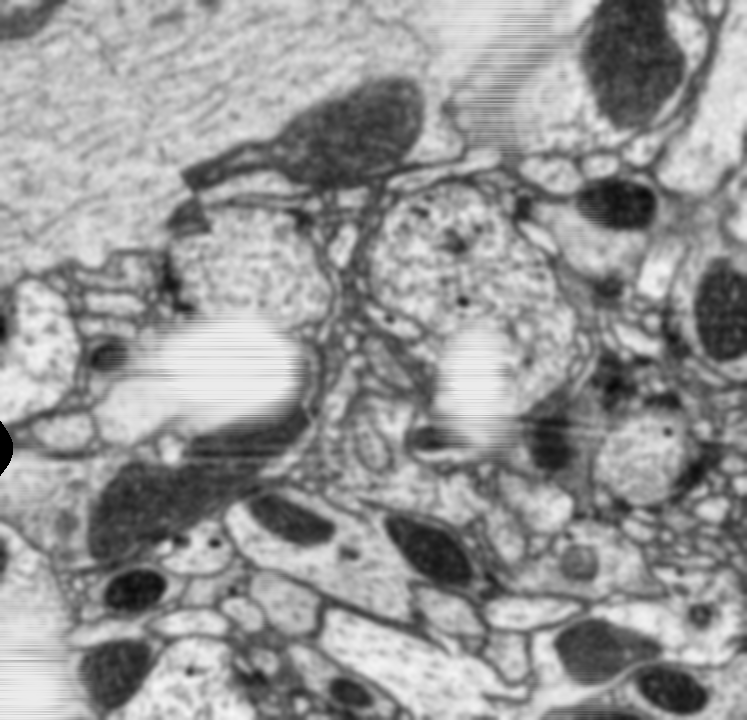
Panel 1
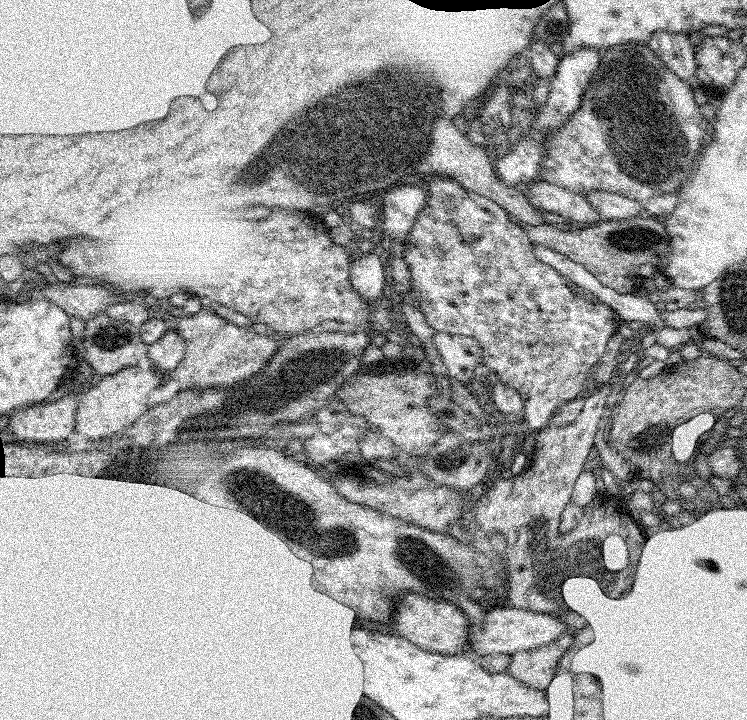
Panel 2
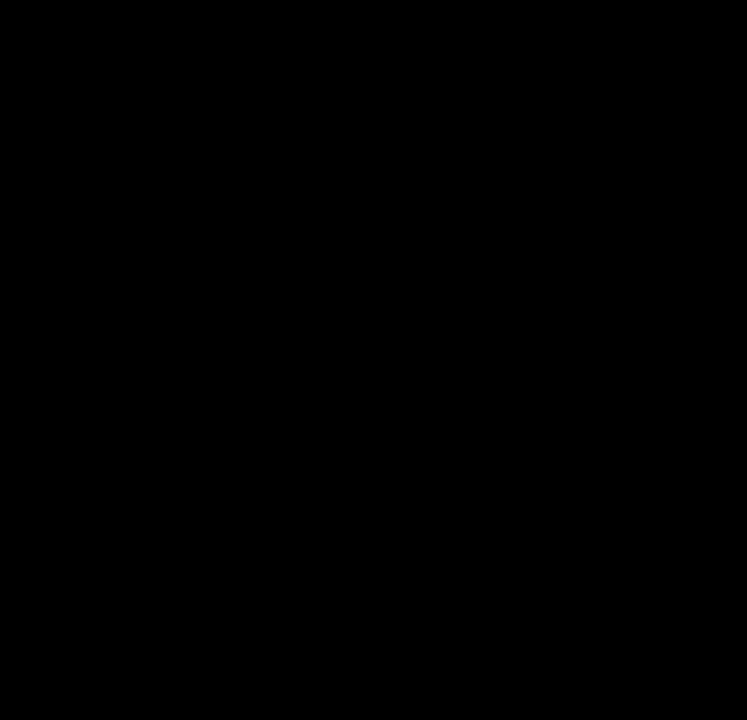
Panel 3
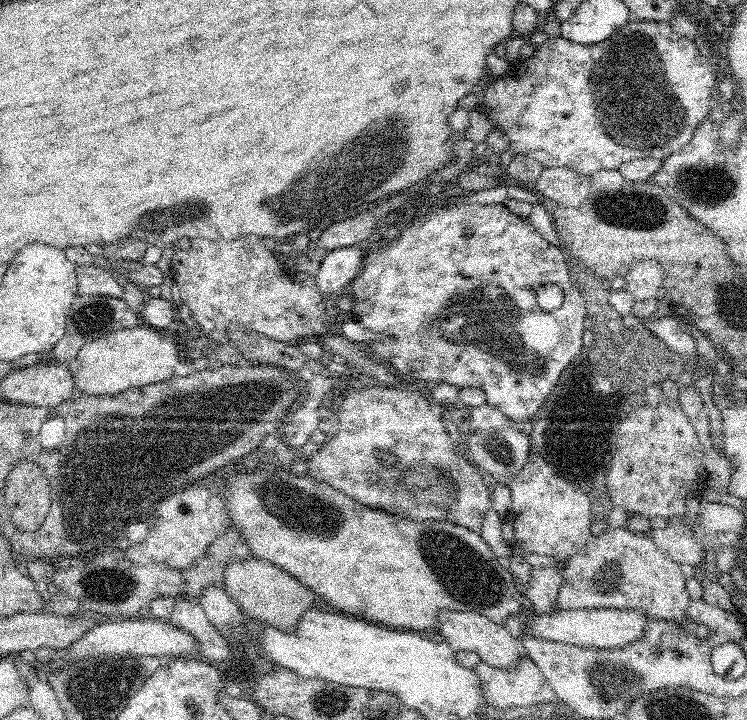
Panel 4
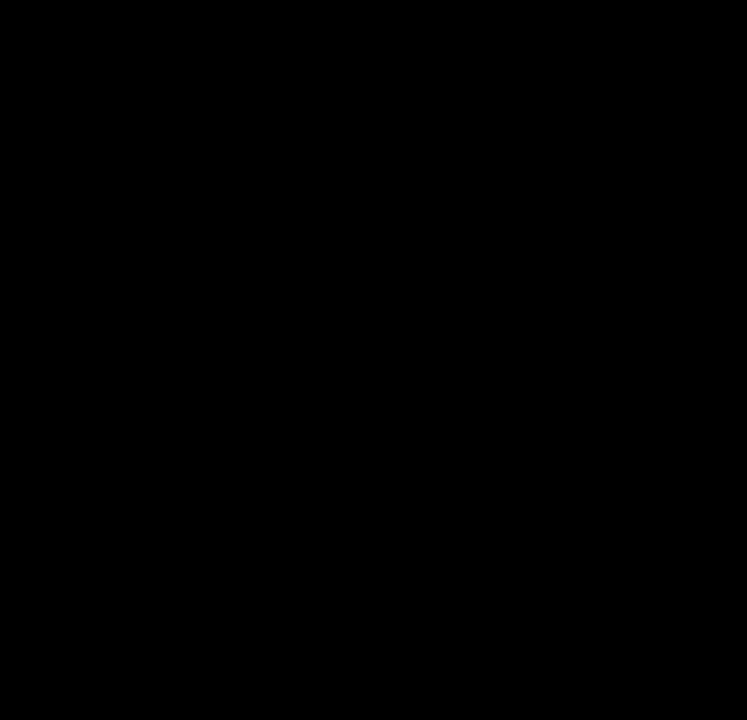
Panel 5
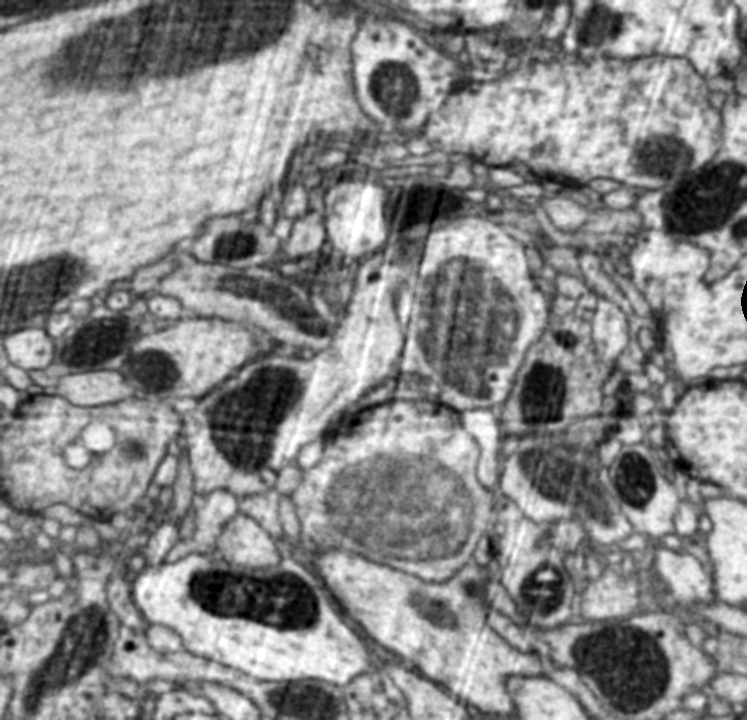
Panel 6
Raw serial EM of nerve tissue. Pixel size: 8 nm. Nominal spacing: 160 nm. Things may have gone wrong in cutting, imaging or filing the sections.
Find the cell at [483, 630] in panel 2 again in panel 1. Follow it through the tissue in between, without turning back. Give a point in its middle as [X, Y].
[506, 613]

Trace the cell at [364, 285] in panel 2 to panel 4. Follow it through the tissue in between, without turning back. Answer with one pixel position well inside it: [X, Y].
[340, 267]

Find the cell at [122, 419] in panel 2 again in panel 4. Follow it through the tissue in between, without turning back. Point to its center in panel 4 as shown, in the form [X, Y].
[140, 355]

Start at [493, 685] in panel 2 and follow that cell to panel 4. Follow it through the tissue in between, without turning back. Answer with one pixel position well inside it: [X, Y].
[424, 675]

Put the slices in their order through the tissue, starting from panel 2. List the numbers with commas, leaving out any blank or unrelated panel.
2, 1, 4, 6

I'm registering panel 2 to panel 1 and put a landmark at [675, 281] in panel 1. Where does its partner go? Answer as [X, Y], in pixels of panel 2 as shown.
[699, 287]

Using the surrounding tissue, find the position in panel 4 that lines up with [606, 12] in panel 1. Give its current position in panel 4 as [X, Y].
[608, 43]

